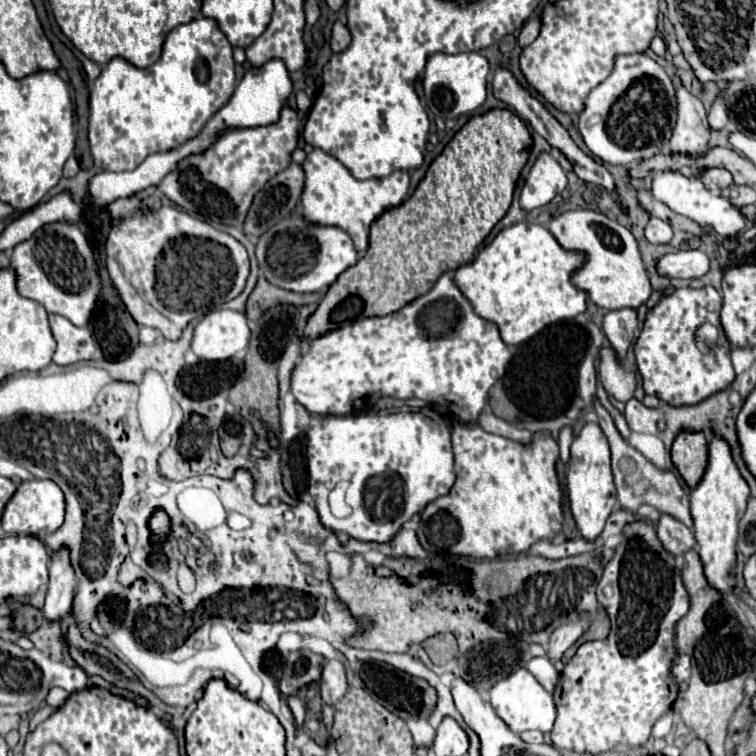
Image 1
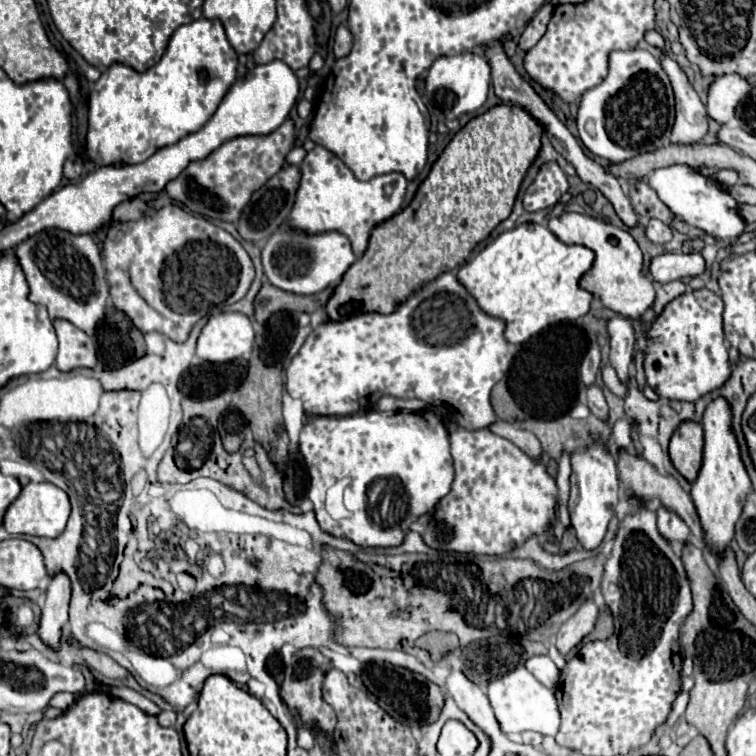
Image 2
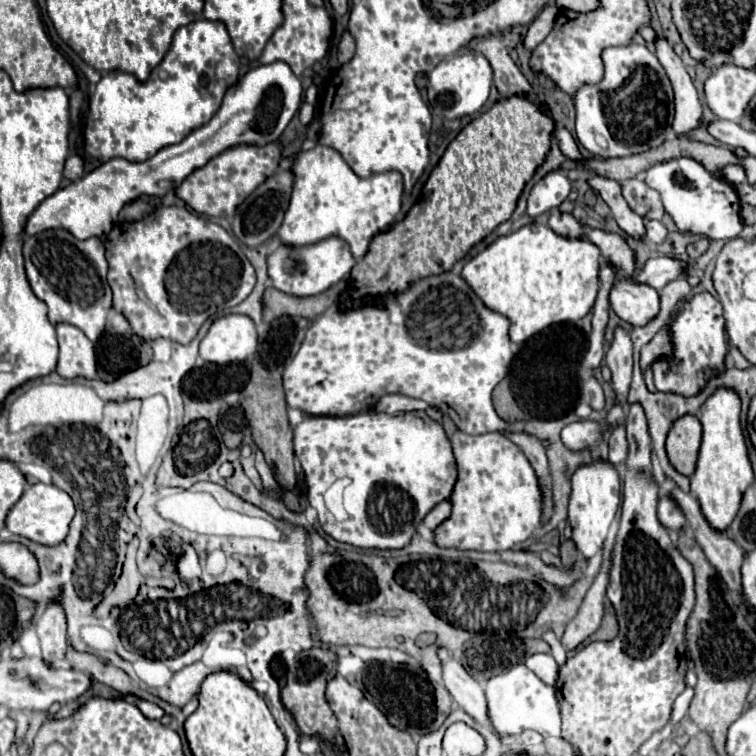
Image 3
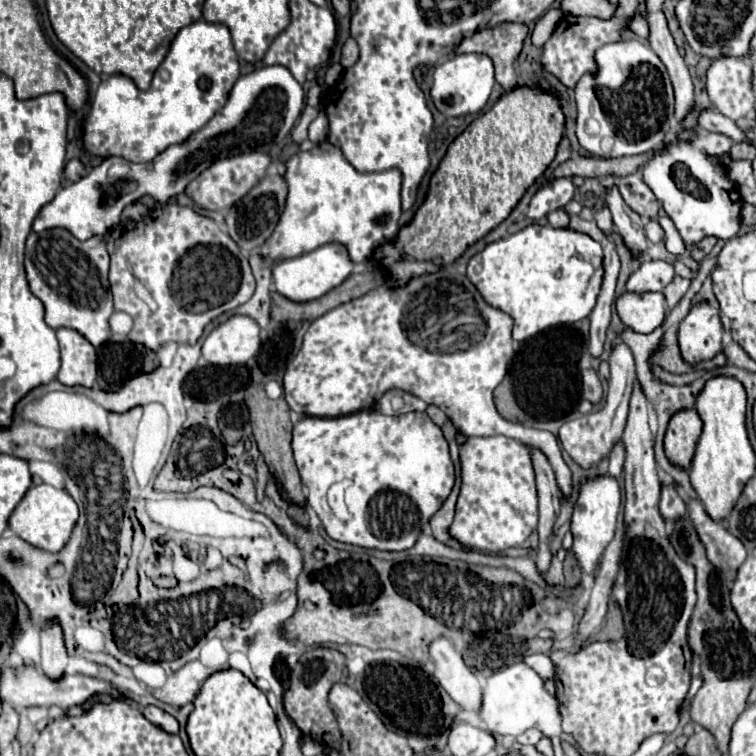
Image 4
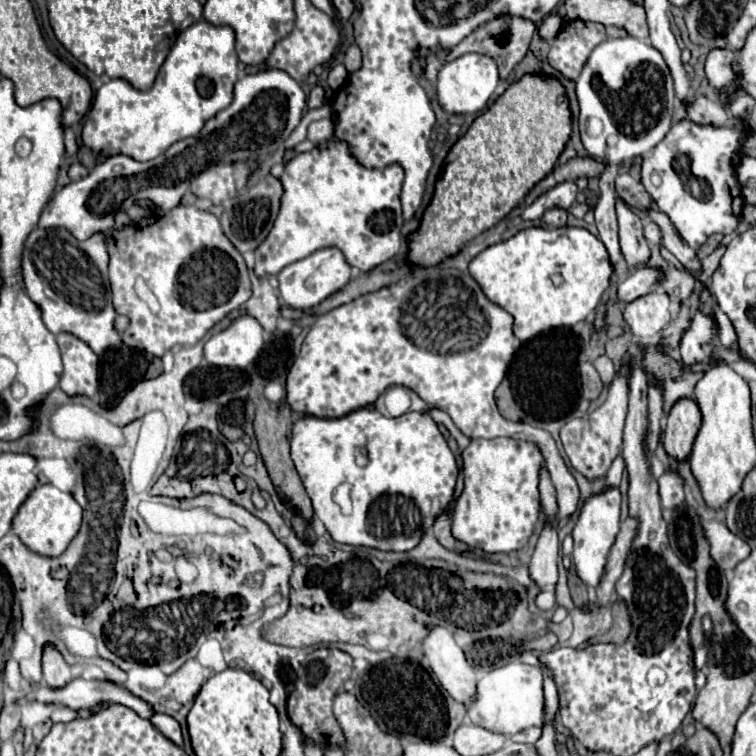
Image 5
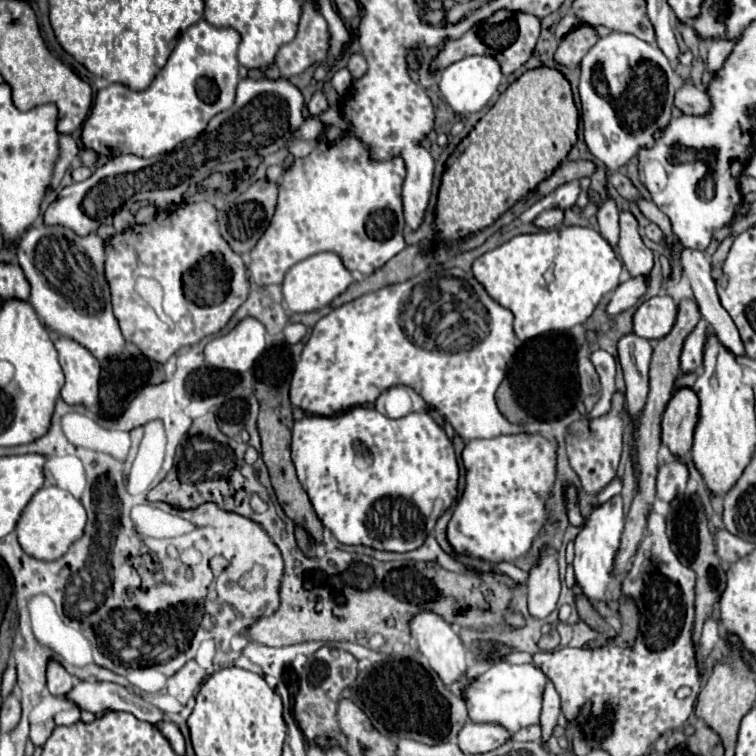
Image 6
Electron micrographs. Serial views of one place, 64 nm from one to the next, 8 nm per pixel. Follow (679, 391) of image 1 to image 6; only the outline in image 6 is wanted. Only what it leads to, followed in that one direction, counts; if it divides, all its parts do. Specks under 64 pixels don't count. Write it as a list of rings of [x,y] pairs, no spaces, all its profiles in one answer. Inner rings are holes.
[[[704,318],[696,324],[696,328],[686,336],[684,346],[682,346],[682,372],[696,372],[702,368],[702,358],[704,358],[704,340],[708,338],[708,324]]]

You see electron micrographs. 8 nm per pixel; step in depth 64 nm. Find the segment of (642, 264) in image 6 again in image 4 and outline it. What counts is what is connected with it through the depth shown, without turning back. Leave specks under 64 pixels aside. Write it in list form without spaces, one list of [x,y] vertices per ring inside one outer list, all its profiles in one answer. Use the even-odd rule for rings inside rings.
[[[616,184],[606,188],[604,194],[606,194],[606,204],[610,208],[610,214],[612,214],[612,222],[614,222],[616,230],[622,234],[624,242],[628,244],[628,248],[634,254],[644,252],[646,250],[646,236],[644,236],[642,218],[636,212],[632,212],[628,208],[628,204],[624,204]]]

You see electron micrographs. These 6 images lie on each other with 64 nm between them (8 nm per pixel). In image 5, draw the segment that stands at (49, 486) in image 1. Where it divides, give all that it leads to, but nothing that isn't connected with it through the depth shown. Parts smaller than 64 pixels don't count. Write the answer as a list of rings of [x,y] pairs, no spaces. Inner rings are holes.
[[[42,484],[36,486],[28,500],[20,506],[20,512],[16,512],[16,520],[12,520],[12,530],[14,534],[36,554],[42,556],[60,556],[70,540],[78,534],[82,524],[82,508],[74,500],[72,494],[58,490],[52,484]]]

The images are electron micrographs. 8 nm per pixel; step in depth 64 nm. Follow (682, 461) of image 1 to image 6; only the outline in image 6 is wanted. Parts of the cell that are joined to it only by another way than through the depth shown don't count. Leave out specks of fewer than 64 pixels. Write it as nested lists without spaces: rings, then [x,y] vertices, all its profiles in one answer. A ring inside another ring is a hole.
[[[690,388],[674,392],[662,420],[662,444],[676,456],[684,458],[692,448],[694,428],[698,424],[698,398]]]

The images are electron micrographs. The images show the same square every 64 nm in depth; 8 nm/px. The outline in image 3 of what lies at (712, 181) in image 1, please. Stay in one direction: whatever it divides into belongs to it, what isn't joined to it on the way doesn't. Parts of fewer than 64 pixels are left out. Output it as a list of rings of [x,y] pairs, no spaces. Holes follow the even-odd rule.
[[[728,166],[728,168],[724,168],[722,170],[722,176],[724,176],[724,180],[728,180],[728,184],[732,184],[732,186],[736,186],[736,184],[742,184],[744,180],[746,180],[746,174],[744,174],[744,168],[742,166]]]

